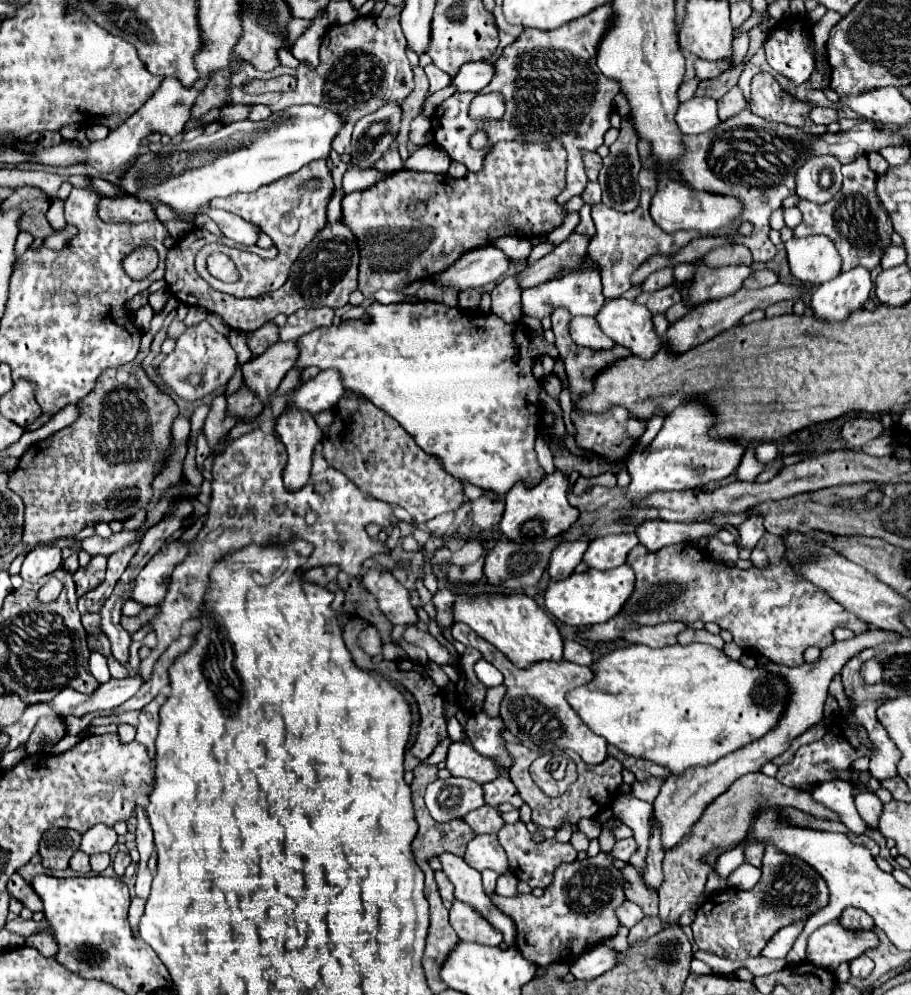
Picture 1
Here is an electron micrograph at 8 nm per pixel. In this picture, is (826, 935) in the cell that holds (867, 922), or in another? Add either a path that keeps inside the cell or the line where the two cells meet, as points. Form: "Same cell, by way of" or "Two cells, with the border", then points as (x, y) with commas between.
Two cells, with the border (838, 920), (844, 928), (847, 928), (848, 930), (853, 930), (854, 932), (873, 931)

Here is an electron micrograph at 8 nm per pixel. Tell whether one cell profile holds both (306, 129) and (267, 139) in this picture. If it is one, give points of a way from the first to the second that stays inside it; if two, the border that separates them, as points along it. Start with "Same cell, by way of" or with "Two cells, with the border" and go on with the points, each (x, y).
Same cell, by way of (287, 133)

